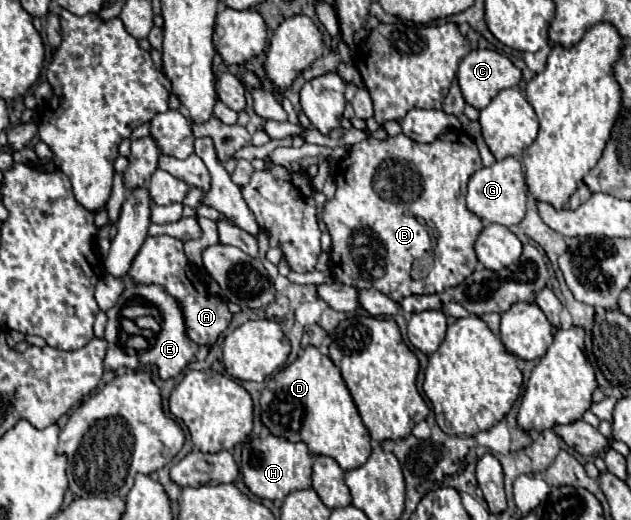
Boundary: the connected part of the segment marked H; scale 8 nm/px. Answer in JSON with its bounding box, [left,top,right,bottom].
[240,436,312,500]

